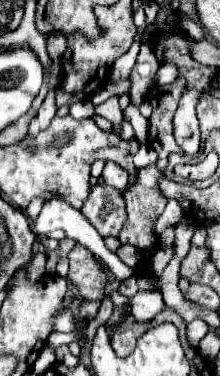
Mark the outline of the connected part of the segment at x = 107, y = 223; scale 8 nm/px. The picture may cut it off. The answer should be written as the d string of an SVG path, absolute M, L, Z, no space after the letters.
M104 183L90 187L90 195L80 211L96 227L100 237L118 237L126 219L122 191L116 191Z

